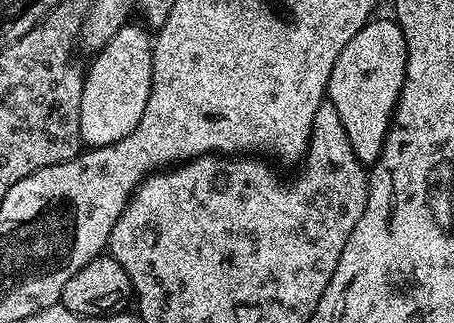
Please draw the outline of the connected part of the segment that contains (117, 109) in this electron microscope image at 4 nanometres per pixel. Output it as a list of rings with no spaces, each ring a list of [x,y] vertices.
[[[136,23],[124,24],[120,33],[93,56],[94,64],[85,72],[80,97],[80,133],[87,148],[119,143],[140,125],[140,117],[144,117],[152,89],[154,45],[151,32],[145,26],[137,27]]]

